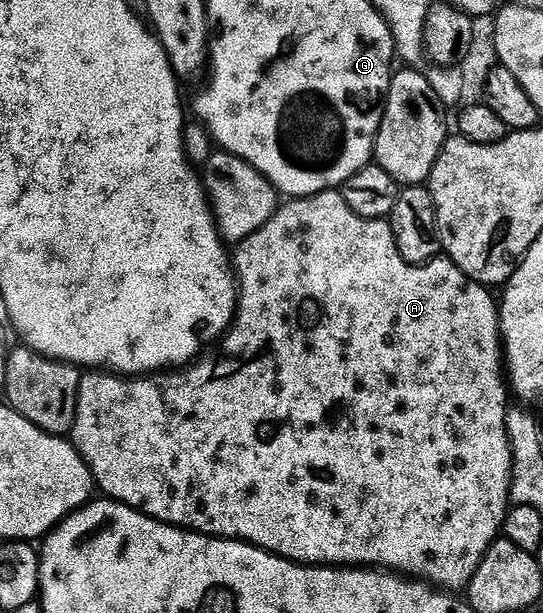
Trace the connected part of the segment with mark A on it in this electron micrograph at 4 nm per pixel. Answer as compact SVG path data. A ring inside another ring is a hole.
M334 189L334 190L331 190L331 191L324 191L324 192L323 192L323 193L319 193L319 194L318 194L318 195L311 195L311 196L308 196L308 197L297 197L297 198L294 198L294 199L293 199L293 200L292 200L292 201L289 201L289 202L286 202L286 203L289 203L289 204L287 204L287 205L286 205L286 207L285 207L285 204L284 204L284 206L282 206L282 207L281 207L281 208L280 208L280 209L278 209L278 210L276 210L276 211L274 211L274 212L273 212L273 216L272 216L272 217L270 217L270 218L269 218L269 220L267 220L267 221L266 221L266 222L265 222L265 224L263 224L263 225L262 225L262 226L261 226L261 228L260 228L260 229L259 229L259 230L257 230L257 231L256 231L256 232L255 232L255 233L254 233L254 235L250 235L250 236L249 236L249 238L247 238L247 239L242 239L242 240L241 240L241 242L240 242L240 243L238 243L238 244L236 244L236 247L235 247L235 250L234 250L234 251L237 251L237 252L235 252L235 253L234 253L234 252L232 252L232 255L231 255L231 267L232 267L232 270L233 270L233 271L234 271L234 272L235 272L235 279L236 279L236 282L237 282L237 283L238 283L238 284L239 284L239 298L238 298L238 300L237 300L237 314L236 314L236 316L235 316L235 318L234 318L234 320L233 320L233 322L232 322L232 324L231 324L231 326L230 326L230 328L229 328L229 330L228 330L228 332L227 332L227 334L226 334L226 335L225 335L225 336L224 336L224 338L222 338L222 339L221 339L221 340L220 340L220 343L219 343L219 346L221 346L221 352L219 352L219 353L218 353L218 355L217 355L217 356L215 356L215 357L214 357L214 359L213 359L213 363L212 363L212 361L211 361L211 360L209 360L209 359L205 359L205 358L202 358L202 359L201 359L201 360L200 360L200 361L197 361L197 362L194 362L194 363L193 363L193 364L192 364L192 365L189 365L189 366L186 366L186 367L185 367L185 368L184 368L184 369L173 369L173 370L170 370L170 371L169 371L169 372L168 372L168 373L161 373L161 374L158 374L158 375L157 375L157 376L156 376L156 379L157 379L157 383L152 383L152 381L151 381L151 380L149 380L149 379L152 379L152 378L149 378L149 377L122 377L122 376L121 376L121 375L120 375L120 374L117 374L117 373L85 373L85 374L82 374L82 376L81 376L81 384L80 384L80 385L79 385L79 393L78 393L78 394L77 394L77 416L76 416L76 417L75 417L75 425L74 425L74 426L73 426L73 430L72 430L72 432L71 432L71 442L72 442L72 444L73 444L73 446L74 446L74 447L76 447L76 449L77 449L77 451L78 451L78 452L79 452L79 454L81 454L81 457L82 457L82 459L84 459L84 460L85 460L85 464L86 464L86 465L87 465L87 466L88 466L88 467L89 467L89 471L90 471L90 472L91 472L91 474L93 474L93 482L94 482L94 484L96 484L96 486L97 486L97 487L98 487L98 488L99 488L99 491L100 491L100 494L101 494L101 495L102 495L102 496L105 496L105 497L108 497L108 498L111 498L111 499L113 499L113 500L114 500L114 501L115 501L115 502L117 502L117 503L125 503L125 504L127 504L127 505L128 505L128 507L133 507L133 508L134 508L134 509L136 509L136 510L137 510L137 511L142 511L142 512L143 512L143 513L144 513L144 515L149 515L149 516L150 516L150 517L152 517L152 519L157 519L157 520L159 520L159 521L160 521L160 523L172 523L172 524L173 524L173 526L175 526L175 527L184 527L184 528L185 528L185 530L187 530L187 531L196 531L196 532L197 532L197 534L199 534L199 535L211 535L211 536L214 536L214 537L216 537L216 538L218 538L218 539L240 539L240 540L241 540L241 542L243 542L243 543L252 543L252 544L253 544L253 546L254 546L254 547L262 547L262 548L263 548L263 550L264 550L264 551L269 551L269 552L270 552L270 553L272 553L272 554L273 554L273 555L281 555L281 556L282 556L282 557L283 557L283 558L285 558L285 559L289 559L289 560L291 560L291 562L292 562L292 563L300 563L300 564L302 564L302 565L384 565L384 566L385 566L385 567L386 567L386 568L389 568L389 569L396 569L396 570L397 570L397 571L398 571L398 572L401 572L401 573L408 573L408 574L409 574L409 575L410 575L410 576L413 576L413 577L424 577L424 578L425 578L425 579L426 579L426 580L428 580L428 582L429 582L429 583L430 583L430 584L433 584L433 585L436 585L436 586L437 586L437 587L438 587L438 588L441 588L441 589L465 589L465 588L468 588L468 585L469 585L469 582L470 582L470 581L471 581L471 580L472 580L472 579L473 579L473 575L474 575L474 574L475 574L475 573L476 573L476 571L477 571L477 570L478 570L478 569L479 569L479 565L480 565L480 564L481 564L481 562L482 562L482 561L483 561L483 557L484 557L484 556L485 556L485 555L486 555L486 553L487 553L487 552L488 552L488 551L489 551L489 547L490 547L490 546L491 546L491 545L492 545L492 543L493 543L493 542L495 542L495 541L496 541L496 539L497 539L497 538L499 538L499 536L500 536L500 535L501 535L501 534L502 534L502 531L503 531L503 528L504 528L504 525L505 525L505 515L506 515L506 513L508 513L508 511L509 511L509 508L510 508L510 506L511 506L511 500L510 500L510 497L509 497L509 487L510 487L510 485L512 485L512 484L513 484L513 451L512 451L512 449L511 449L511 448L509 448L509 434L508 434L508 433L507 433L507 425L506 425L506 424L505 424L505 416L506 416L506 414L507 414L507 406L506 406L506 407L505 407L505 391L506 391L506 395L507 395L507 383L506 383L506 380L505 380L505 379L504 379L504 378L503 378L503 340L502 340L502 337L501 337L501 320L500 320L500 318L499 318L499 303L498 303L498 300L497 300L497 299L496 299L496 298L495 298L495 299L494 299L494 300L493 300L493 299L492 299L492 297L491 297L491 296L489 296L489 291L490 291L490 288L489 288L489 287L488 287L488 286L485 286L485 285L482 285L482 284L479 284L479 283L477 283L477 282L476 282L476 281L474 281L474 280L473 280L473 279L468 279L468 278L467 278L467 276L465 276L465 275L464 275L464 273L462 273L462 272L461 272L461 271L460 271L460 270L459 270L459 269L458 269L458 268L457 268L457 266L456 266L456 265L455 265L455 264L453 264L453 262L452 262L452 261L450 261L450 260L449 260L449 259L448 259L448 258L445 258L445 257L438 257L438 258L436 258L436 259L434 259L434 260L432 260L432 261L430 261L430 262L428 262L428 263L426 263L426 264L424 264L424 265L414 265L414 264L411 264L411 263L409 263L409 262L408 262L408 261L406 261L406 259L404 259L404 258L403 258L403 256L402 256L402 255L401 255L401 254L400 254L400 253L399 253L399 249L398 249L398 248L397 248L397 242L396 242L396 241L395 241L395 237L394 237L394 236L393 236L393 229L392 229L392 226L390 226L390 224L389 224L389 223L388 223L388 222L385 222L385 221L382 221L382 220L380 220L380 219L361 219L361 218L359 218L359 217L358 217L358 215L356 215L356 214L355 214L355 212L354 212L354 211L353 211L353 210L351 210L351 208L350 208L350 207L349 207L349 206L348 206L348 205L347 205L347 201L346 201L346 200L345 200L345 199L344 199L344 198L343 198L343 196L341 196L341 193L340 193L340 190L337 190L337 189Z

